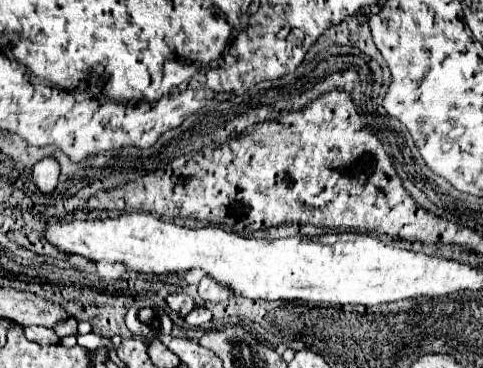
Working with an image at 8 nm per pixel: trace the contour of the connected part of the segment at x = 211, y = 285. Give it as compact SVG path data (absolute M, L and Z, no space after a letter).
M205 275L199 283L199 295L205 301L227 301L233 295L233 289L217 283L211 275Z

